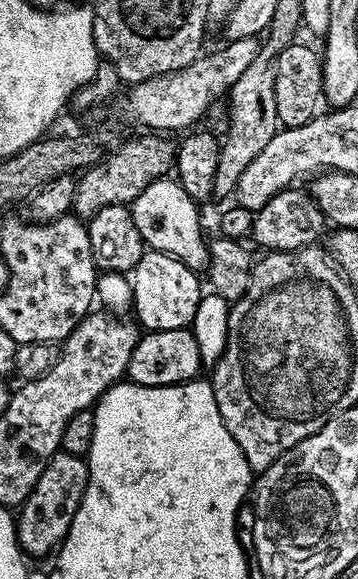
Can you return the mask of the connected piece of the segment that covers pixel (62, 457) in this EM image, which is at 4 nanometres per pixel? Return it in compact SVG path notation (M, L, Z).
M62 450L56 452L45 466L45 470L41 470L41 478L37 478L33 494L29 494L29 498L17 512L19 546L28 557L47 555L50 557L58 549L67 536L86 489L86 459Z

